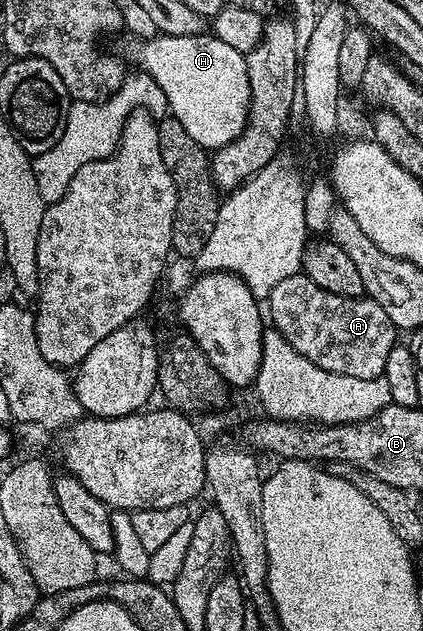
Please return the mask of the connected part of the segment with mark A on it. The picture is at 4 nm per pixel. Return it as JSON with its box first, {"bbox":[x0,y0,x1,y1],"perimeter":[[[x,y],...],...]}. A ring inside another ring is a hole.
{"bbox":[267,272,399,379],"perimeter":[[[297,272],[290,278],[280,280],[267,298],[267,317],[273,320],[272,328],[303,355],[303,359],[311,359],[315,367],[323,367],[323,371],[331,371],[339,375],[351,375],[351,379],[375,379],[384,377],[387,357],[391,355],[394,345],[399,341],[399,330],[391,323],[387,311],[379,307],[369,297],[344,297],[331,295],[331,291],[323,291],[319,283],[311,283],[304,272]]]}

